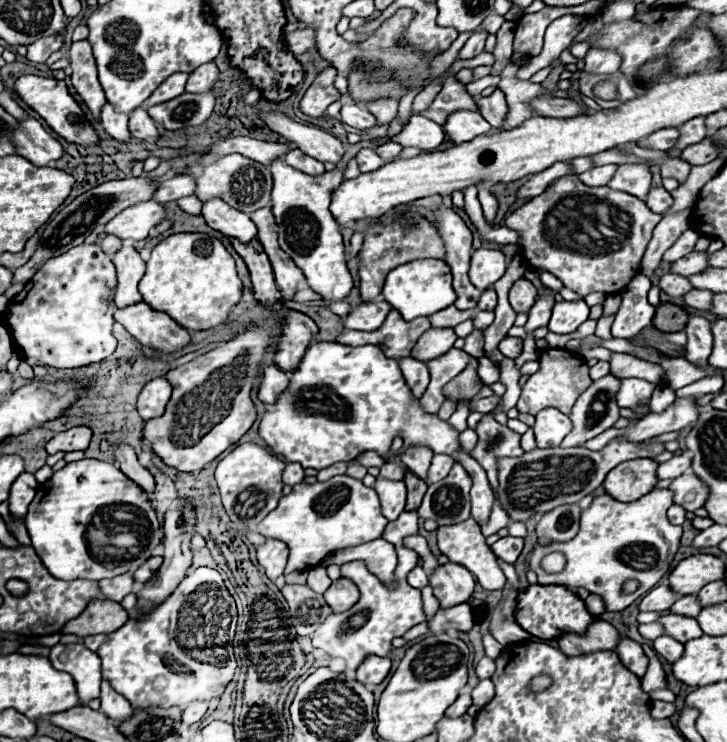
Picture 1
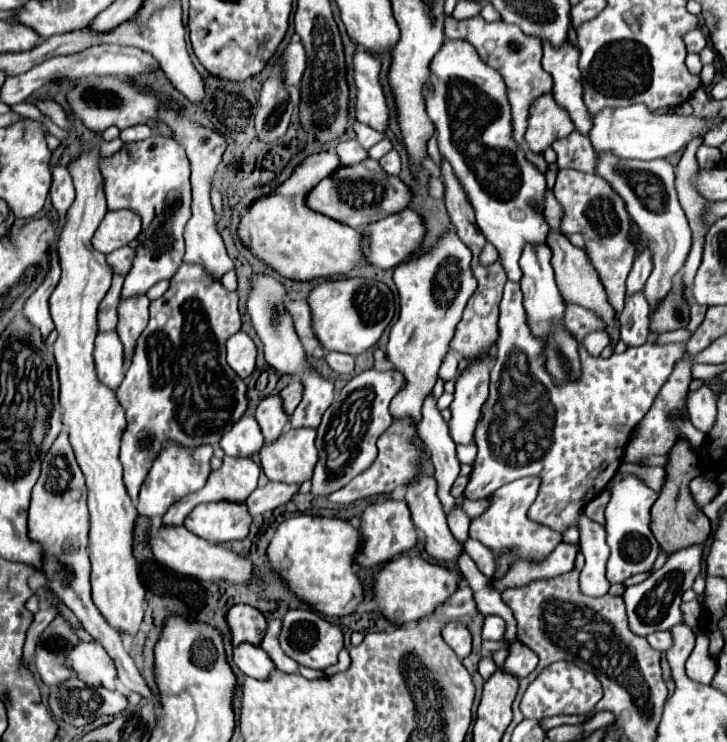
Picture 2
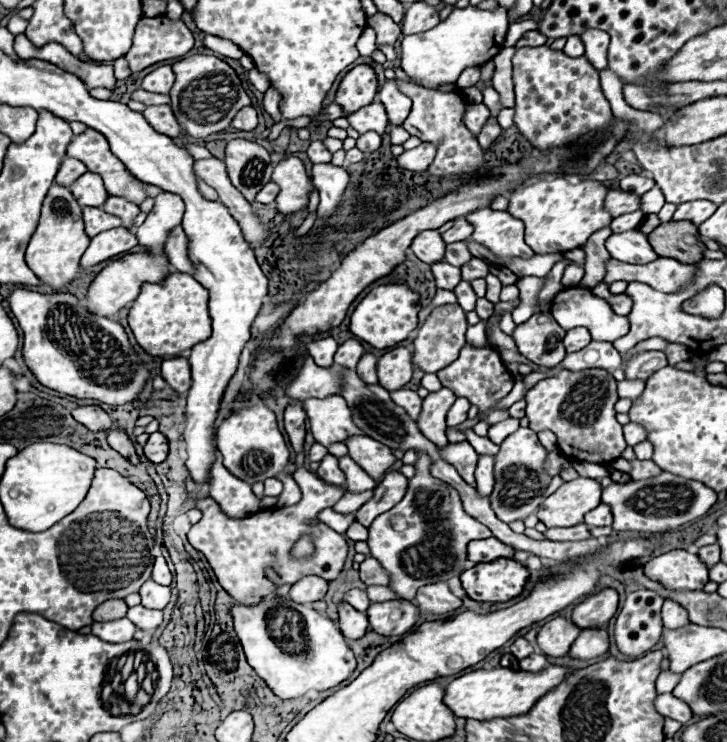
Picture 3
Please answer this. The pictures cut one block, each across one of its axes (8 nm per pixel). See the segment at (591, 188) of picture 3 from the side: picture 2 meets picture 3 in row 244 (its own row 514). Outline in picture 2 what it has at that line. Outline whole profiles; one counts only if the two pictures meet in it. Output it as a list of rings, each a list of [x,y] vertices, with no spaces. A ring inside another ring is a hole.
[[[508,280],[504,286],[498,328],[500,338],[490,370],[490,396],[482,408],[474,436],[478,458],[466,486],[466,496],[470,500],[484,500],[516,478],[538,476],[542,482],[538,498],[530,508],[530,518],[558,532],[564,532],[572,524],[580,528],[580,544],[586,558],[580,572],[580,592],[586,596],[604,596],[610,590],[610,582],[606,580],[606,530],[586,520],[582,506],[596,498],[616,474],[624,444],[634,426],[646,416],[674,366],[688,356],[686,344],[658,344],[648,340],[648,344],[632,346],[624,354],[614,352],[606,364],[580,346],[580,380],[558,388],[544,372],[544,344],[532,336],[526,324],[518,282]]]

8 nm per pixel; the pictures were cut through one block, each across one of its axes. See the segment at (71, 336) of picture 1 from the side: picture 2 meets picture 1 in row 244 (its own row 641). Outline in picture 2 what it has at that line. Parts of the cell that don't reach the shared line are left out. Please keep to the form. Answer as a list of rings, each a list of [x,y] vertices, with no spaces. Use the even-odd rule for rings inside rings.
[[[96,640],[78,642],[66,658],[66,666],[74,676],[86,680],[92,688],[116,690],[116,666],[108,652]]]

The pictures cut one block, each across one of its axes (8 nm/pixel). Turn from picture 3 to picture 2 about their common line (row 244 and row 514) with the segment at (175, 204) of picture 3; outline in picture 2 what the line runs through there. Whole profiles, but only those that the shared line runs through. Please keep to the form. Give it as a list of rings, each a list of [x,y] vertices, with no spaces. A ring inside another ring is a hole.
[[[174,442],[170,444],[164,444],[166,448],[160,452],[160,456],[154,460],[144,484],[142,484],[142,490],[140,490],[140,500],[138,500],[138,512],[146,518],[156,518],[156,516],[164,516],[166,510],[178,502],[180,498],[184,498],[186,494],[190,492],[196,492],[200,490],[212,468],[210,468],[210,458],[212,458],[212,446],[198,446],[198,448],[184,448],[184,446],[178,446]]]

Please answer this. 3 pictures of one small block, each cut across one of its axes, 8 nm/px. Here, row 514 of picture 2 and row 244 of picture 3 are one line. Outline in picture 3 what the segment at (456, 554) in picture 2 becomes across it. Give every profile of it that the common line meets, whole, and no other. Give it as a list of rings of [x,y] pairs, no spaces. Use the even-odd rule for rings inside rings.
[[[424,230],[420,232],[414,240],[412,246],[414,254],[426,262],[426,264],[434,264],[434,262],[442,262],[444,260],[444,248],[446,244],[442,242],[442,236],[436,230]]]

